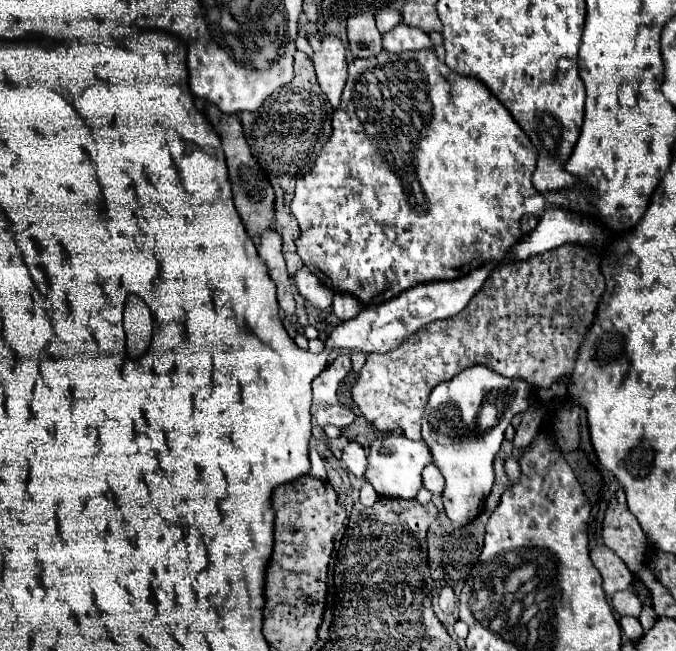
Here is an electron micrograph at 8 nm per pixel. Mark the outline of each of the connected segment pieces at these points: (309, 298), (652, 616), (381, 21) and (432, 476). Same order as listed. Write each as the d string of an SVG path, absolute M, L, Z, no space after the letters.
M306 266L300 268L292 280L294 280L294 286L298 288L298 292L306 298L306 302L310 302L318 312L330 310L334 292L330 288L322 286L320 280Z
M644 604L642 606L642 612L640 612L640 616L638 616L638 620L640 620L640 624L642 624L642 628L644 628L644 634L652 628L652 624L656 622L656 612L652 610L652 606L648 606L648 604Z
M384 8L376 14L376 26L380 30L380 34L386 34L390 32L394 26L398 26L402 20L400 20L400 12L392 10L392 8Z
M432 462L422 470L422 480L424 480L424 486L432 494L442 494L442 490L444 490L444 478L442 478L440 470Z

